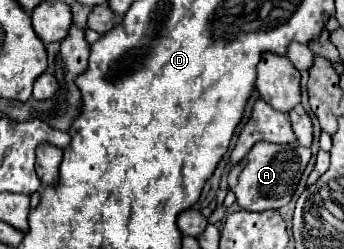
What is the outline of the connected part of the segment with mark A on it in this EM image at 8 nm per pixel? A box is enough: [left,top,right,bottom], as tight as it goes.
[229,141,311,211]

